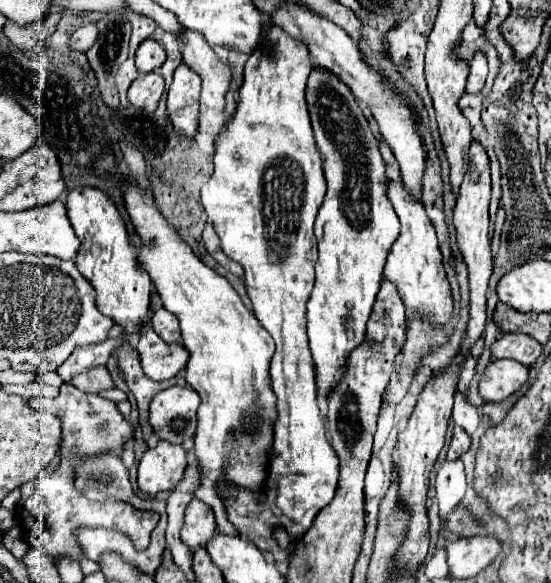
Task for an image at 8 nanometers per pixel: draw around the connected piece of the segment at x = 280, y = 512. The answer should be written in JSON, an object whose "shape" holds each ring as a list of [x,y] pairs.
{"shape":[[[278,25],[266,33],[264,49],[274,53],[274,61],[268,61],[260,51],[250,55],[250,59],[246,61],[244,81],[238,89],[240,97],[236,103],[236,111],[216,139],[214,173],[210,181],[202,187],[202,205],[208,219],[214,223],[224,253],[244,267],[246,289],[254,305],[254,315],[276,343],[276,351],[270,363],[270,375],[272,389],[278,397],[278,417],[274,425],[274,449],[270,451],[270,479],[266,503],[256,505],[250,493],[242,489],[238,491],[220,487],[216,491],[224,499],[228,519],[238,527],[242,535],[248,535],[260,551],[272,551],[276,561],[288,561],[288,553],[274,545],[272,529],[276,525],[284,525],[290,535],[302,537],[310,529],[318,511],[334,499],[340,467],[338,457],[324,435],[324,423],[316,403],[316,381],[312,369],[314,363],[306,337],[306,301],[314,285],[314,263],[318,257],[314,219],[326,193],[322,159],[316,149],[304,99],[306,79],[310,75],[312,61],[306,45],[286,35]]]}

